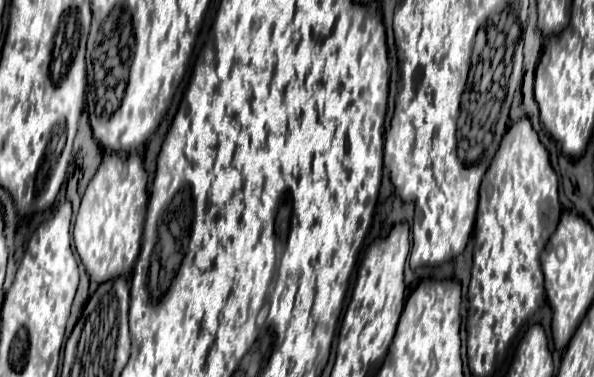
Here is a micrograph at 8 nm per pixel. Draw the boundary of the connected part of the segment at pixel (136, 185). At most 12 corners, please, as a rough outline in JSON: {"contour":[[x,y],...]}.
{"contour":[[105,154],[73,242],[93,284],[139,256],[147,172]]}

